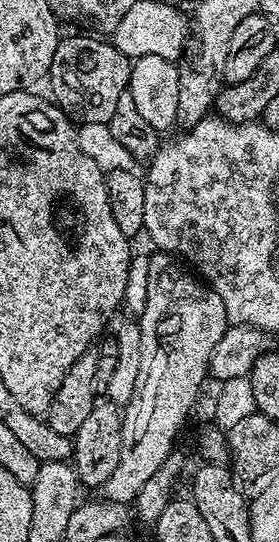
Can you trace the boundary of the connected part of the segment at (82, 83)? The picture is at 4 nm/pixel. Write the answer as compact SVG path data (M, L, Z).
M64 36L54 52L50 75L51 97L77 123L109 123L118 105L118 98L127 91L132 62L124 54L105 46L99 46L88 38Z

